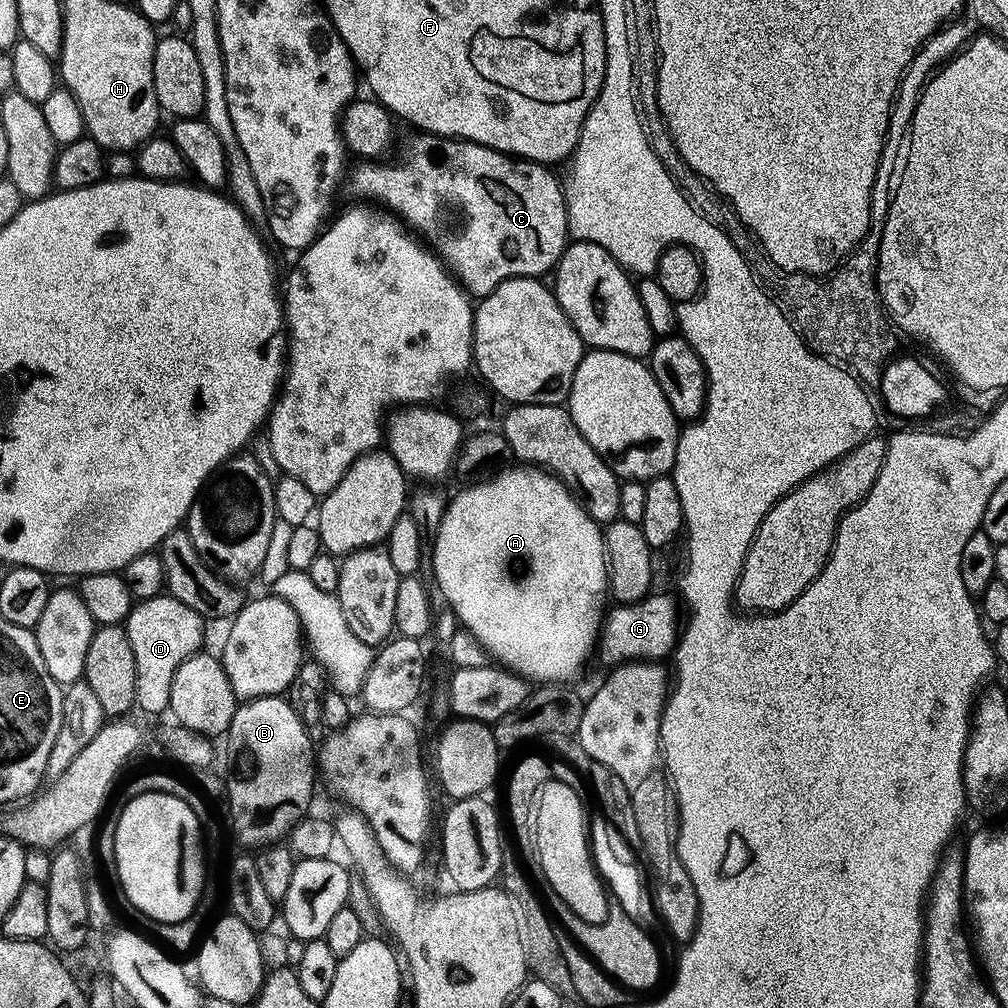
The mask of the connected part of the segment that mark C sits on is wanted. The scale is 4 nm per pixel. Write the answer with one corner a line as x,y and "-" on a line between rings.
416,134
416,137
408,144
404,157
397,164
380,164
384,162
360,162
356,169
351,169
352,188
360,196
368,200
381,200
389,213
395,214
413,233
419,234
430,245
433,252
440,257
449,272
459,280
465,292
473,298
483,298
493,292
502,282
506,282
512,276
543,277
543,272
551,273
560,256
570,243
568,235
568,206
566,192
556,181
556,176
551,167
537,164
534,160
525,160
515,156
509,156
507,152
499,152
493,148
487,148
481,144
475,144
473,140
462,140
451,136
434,136
431,134

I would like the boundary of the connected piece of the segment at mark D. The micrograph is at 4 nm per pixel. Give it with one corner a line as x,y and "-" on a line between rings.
167,594
139,601
133,607
126,621
126,631
137,666
137,709
141,708
144,712
169,711
170,686
174,682
174,674
178,666
186,662
186,658
195,656
205,647
204,627
204,617
194,614
190,606

